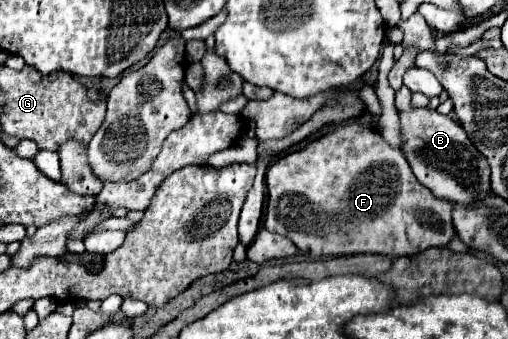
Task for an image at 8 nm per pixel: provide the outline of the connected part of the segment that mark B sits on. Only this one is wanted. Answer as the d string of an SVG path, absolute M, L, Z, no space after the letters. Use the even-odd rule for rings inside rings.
M403 85L395 91L395 105L401 117L401 133L403 133L403 155L409 161L417 181L425 185L437 199L445 199L453 205L463 207L479 207L491 195L489 183L489 163L475 149L469 137L459 129L459 123L451 117L439 115L437 111L429 111L425 107L411 107L411 91Z

